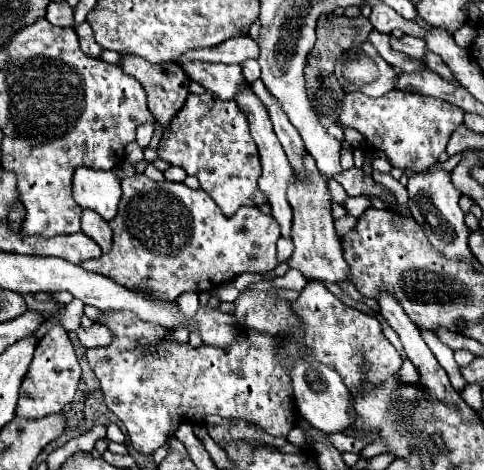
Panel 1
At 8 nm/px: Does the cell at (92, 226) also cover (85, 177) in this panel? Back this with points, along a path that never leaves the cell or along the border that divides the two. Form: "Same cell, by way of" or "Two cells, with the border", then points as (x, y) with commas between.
Two cells, with the border (82, 209), (89, 209), (95, 211), (97, 214), (99, 214), (99, 216), (101, 216), (101, 218), (103, 218), (103, 220), (106, 220), (109, 223)

